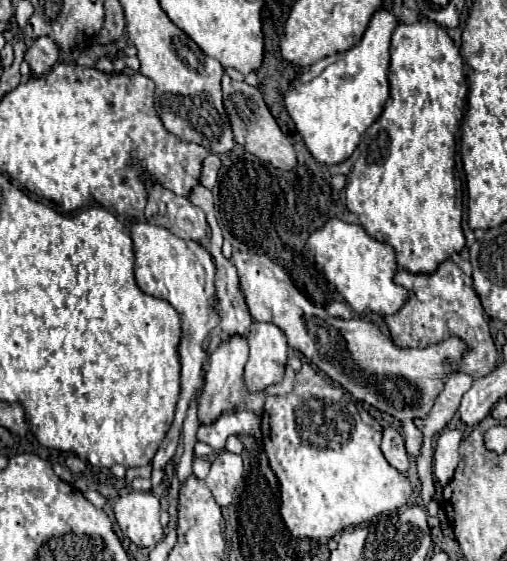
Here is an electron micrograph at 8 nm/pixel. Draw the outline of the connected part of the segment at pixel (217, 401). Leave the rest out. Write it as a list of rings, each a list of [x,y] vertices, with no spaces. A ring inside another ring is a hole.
[[[235,333],[233,337],[229,337],[227,341],[223,341],[209,357],[209,365],[207,365],[207,375],[205,375],[205,385],[199,397],[199,421],[203,425],[211,425],[219,419],[219,415],[227,409],[251,409],[255,413],[263,413],[265,403],[265,393],[257,391],[257,393],[245,393],[243,387],[243,367],[249,359],[249,347],[247,347],[247,339],[241,337],[239,333]]]

